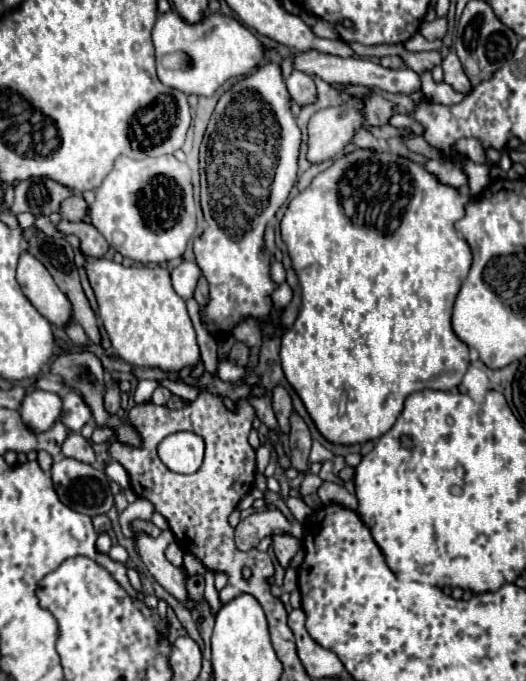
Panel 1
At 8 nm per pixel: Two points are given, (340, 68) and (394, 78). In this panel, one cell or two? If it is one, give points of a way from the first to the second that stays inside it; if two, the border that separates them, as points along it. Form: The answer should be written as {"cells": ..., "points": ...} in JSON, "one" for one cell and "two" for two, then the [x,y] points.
{"cells":"one","points":[[384,82]]}

